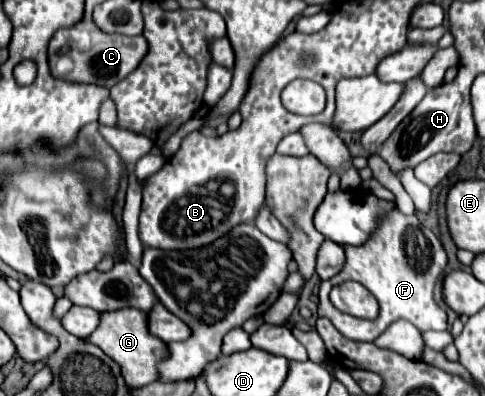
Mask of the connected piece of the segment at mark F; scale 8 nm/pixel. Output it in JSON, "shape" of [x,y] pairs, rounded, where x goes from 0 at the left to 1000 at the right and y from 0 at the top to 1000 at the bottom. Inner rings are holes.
{"shape":[[[808,525],[800,540],[788,545],[784,571],[759,611],[746,621],[709,621],[713,636],[713,662],[709,677],[680,707],[668,707],[660,717],[660,773],[656,773],[656,798],[676,798],[685,818],[722,859],[751,859],[767,864],[779,854],[812,808],[833,803],[849,813],[866,838],[878,833],[920,833],[920,788],[895,763],[895,717],[899,702],[915,687],[920,677],[920,636],[907,611],[907,601],[891,581],[874,581],[866,556],[858,545],[837,545],[821,525]],[[845,596],[845,641],[849,641],[849,672],[841,662],[841,601]],[[734,707],[751,717],[767,747],[784,768],[784,788],[775,808],[751,808],[734,803],[722,793],[709,793],[693,783],[680,763],[680,732],[693,717]]]}

